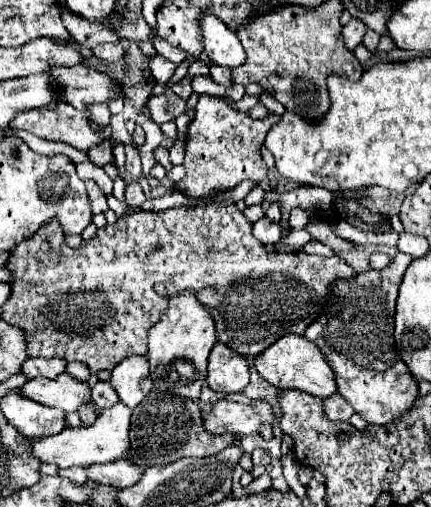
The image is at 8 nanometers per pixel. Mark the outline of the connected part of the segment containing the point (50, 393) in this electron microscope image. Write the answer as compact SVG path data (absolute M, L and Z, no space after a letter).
M66 372L60 374L60 378L56 380L48 378L28 380L20 388L20 392L24 394L24 398L32 398L34 402L40 402L50 408L60 408L64 412L78 412L78 408L84 404L90 404L96 412L100 412L100 408L90 398L88 384L70 378Z

